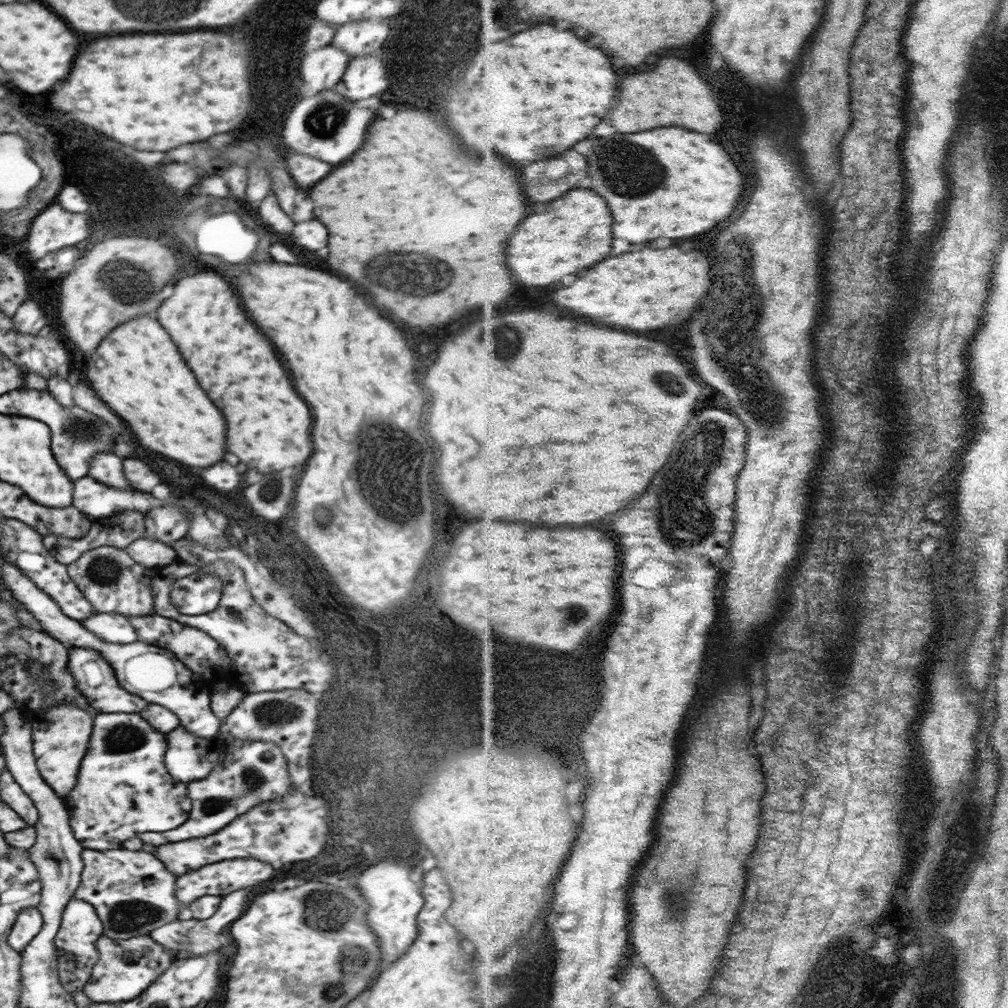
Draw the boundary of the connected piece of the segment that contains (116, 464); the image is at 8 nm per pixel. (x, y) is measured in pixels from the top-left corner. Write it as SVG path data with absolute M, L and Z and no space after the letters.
M97 452L97 454L90 459L87 476L96 479L98 482L107 484L112 488L128 489L138 492L138 490L135 490L126 480L122 470L122 458L118 458L115 454Z

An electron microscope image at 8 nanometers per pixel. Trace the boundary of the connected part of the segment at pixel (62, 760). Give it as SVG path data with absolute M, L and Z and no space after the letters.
M47 701L44 706L48 709L46 713L25 710L32 724L33 755L46 784L66 801L69 792L75 787L82 759L88 749L94 716L69 702L59 702L51 706Z

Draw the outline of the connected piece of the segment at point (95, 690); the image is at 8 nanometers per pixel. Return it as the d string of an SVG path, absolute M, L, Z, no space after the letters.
M69 647L69 660L68 668L75 678L78 692L82 693L88 702L100 713L110 712L124 712L124 713L138 713L142 712L148 705L149 702L142 700L142 698L136 698L132 694L128 694L124 688L118 686L116 682L115 670L102 658L100 652L88 648L72 648Z

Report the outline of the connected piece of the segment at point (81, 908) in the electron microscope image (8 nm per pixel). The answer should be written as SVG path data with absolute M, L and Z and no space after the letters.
M72 898L64 909L60 928L54 937L54 944L58 953L58 976L62 986L72 995L75 990L83 990L90 980L90 975L99 952L96 946L98 938L103 936L104 928L94 907L83 900Z

